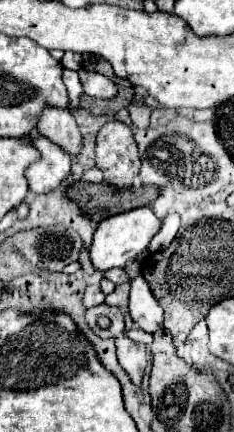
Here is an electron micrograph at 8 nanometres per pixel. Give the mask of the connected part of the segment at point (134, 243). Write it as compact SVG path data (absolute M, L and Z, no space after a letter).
M139 207L121 215L111 215L103 219L93 235L91 243L91 263L97 271L109 271L113 267L125 267L131 259L135 259L143 249L147 249L151 237L159 231L161 221L153 215L149 207Z

